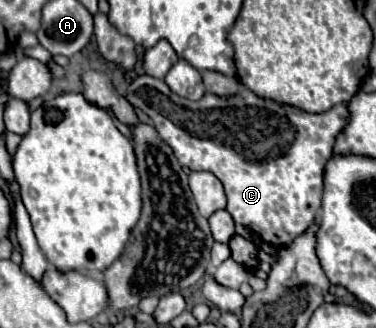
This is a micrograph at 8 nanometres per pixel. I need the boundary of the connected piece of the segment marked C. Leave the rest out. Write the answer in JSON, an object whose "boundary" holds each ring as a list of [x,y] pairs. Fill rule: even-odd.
{"boundary":[[[140,75],[126,87],[126,91],[126,99],[154,121],[156,131],[172,147],[182,167],[188,167],[190,171],[210,171],[222,181],[228,197],[226,211],[236,223],[256,233],[264,243],[274,249],[288,247],[288,243],[308,231],[316,221],[322,199],[322,169],[332,155],[336,135],[348,121],[346,105],[334,105],[322,113],[308,113],[292,105],[262,99],[248,89],[242,89],[232,97],[206,93],[202,99],[190,101],[172,93],[162,79],[150,75]]]}

